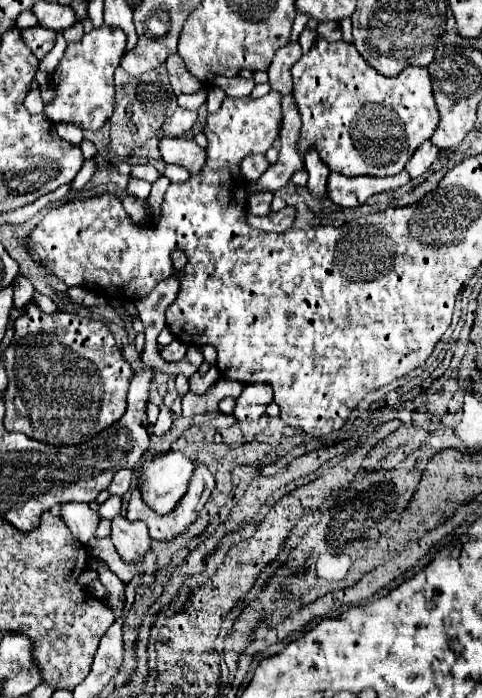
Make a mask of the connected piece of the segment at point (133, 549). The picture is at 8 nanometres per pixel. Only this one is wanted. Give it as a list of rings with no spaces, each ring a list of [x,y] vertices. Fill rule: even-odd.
[[[126,516],[112,518],[110,538],[126,562],[138,562],[150,550],[150,534],[144,522],[130,522]]]

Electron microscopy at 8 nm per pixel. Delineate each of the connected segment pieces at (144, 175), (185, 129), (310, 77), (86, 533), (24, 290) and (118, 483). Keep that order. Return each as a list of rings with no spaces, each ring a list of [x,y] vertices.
[[[132,166],[132,176],[146,182],[156,182],[160,178],[160,172],[154,166]]]
[[[176,108],[176,112],[162,124],[160,132],[166,134],[166,136],[180,138],[180,136],[186,136],[192,130],[194,122],[196,122],[196,112],[190,112],[190,110],[184,110],[184,108]]]
[[[318,38],[314,44],[316,46],[292,66],[294,98],[302,118],[300,150],[306,152],[308,146],[316,146],[322,162],[332,172],[346,176],[392,176],[402,172],[414,150],[426,142],[440,124],[440,112],[434,102],[428,70],[408,66],[396,78],[386,78],[364,62],[354,44],[342,40],[328,42],[326,38]]]
[[[66,502],[66,504],[62,504],[62,520],[70,528],[70,532],[82,544],[86,544],[94,536],[100,516],[84,502]]]
[[[18,276],[16,292],[14,292],[14,308],[20,310],[24,306],[24,302],[28,302],[32,298],[32,294],[34,294],[34,286],[30,284],[30,280],[24,276]]]
[[[120,470],[114,476],[112,484],[108,486],[108,492],[114,494],[114,496],[124,496],[130,490],[130,486],[132,486],[132,474],[134,474],[132,470]]]

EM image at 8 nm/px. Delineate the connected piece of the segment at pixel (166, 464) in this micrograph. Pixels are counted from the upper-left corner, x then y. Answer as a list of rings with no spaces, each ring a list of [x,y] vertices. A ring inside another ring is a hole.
[[[158,452],[158,454],[146,454],[140,466],[136,468],[136,486],[144,498],[144,502],[156,510],[158,514],[168,514],[176,502],[184,496],[184,490],[188,488],[190,476],[194,472],[194,464],[182,454],[182,452]]]

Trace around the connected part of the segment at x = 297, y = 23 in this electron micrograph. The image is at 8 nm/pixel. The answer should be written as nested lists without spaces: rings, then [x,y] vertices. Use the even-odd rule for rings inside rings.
[[[298,12],[298,14],[296,14],[296,18],[294,18],[294,28],[292,28],[292,38],[290,38],[290,42],[298,40],[298,36],[300,36],[302,28],[308,24],[308,20],[310,20],[310,14],[304,14],[304,12]]]

